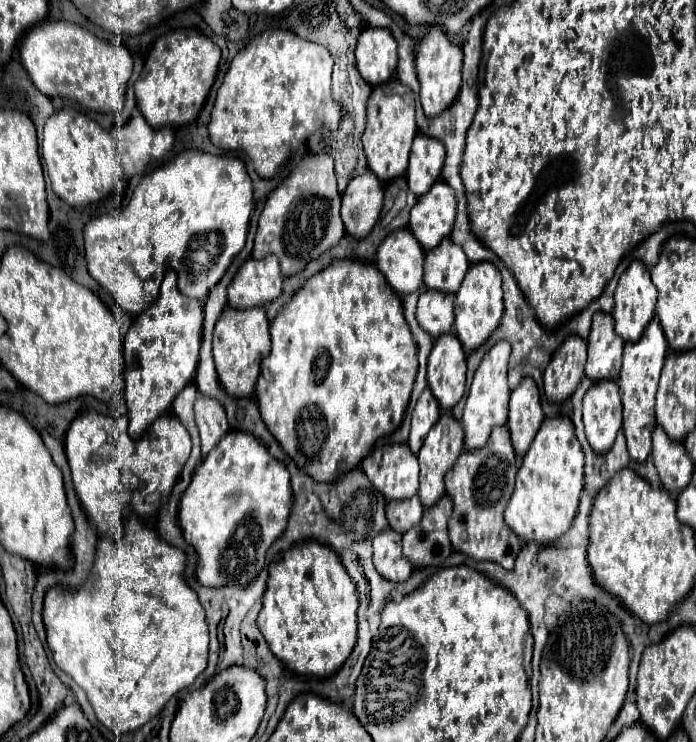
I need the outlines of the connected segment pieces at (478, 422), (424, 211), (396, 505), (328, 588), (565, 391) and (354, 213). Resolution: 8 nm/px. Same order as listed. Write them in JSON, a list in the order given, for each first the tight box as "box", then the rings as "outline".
[{"box":[462,341,510,449],"outline":[[[500,341],[496,343],[482,359],[480,367],[474,373],[474,381],[466,399],[464,407],[464,417],[462,417],[462,429],[464,429],[464,449],[480,449],[494,427],[506,425],[508,421],[508,381],[506,381],[506,371],[508,371],[508,357],[510,357],[510,343]]]},{"box":[410,181,456,249],"outline":[[[436,181],[432,189],[418,199],[410,211],[410,231],[424,249],[434,249],[438,241],[450,235],[456,215],[454,189]]]},{"box":[386,497,424,533],"outline":[[[418,497],[404,499],[404,501],[390,501],[386,505],[388,523],[398,533],[404,533],[406,529],[418,525],[418,521],[422,519],[422,513],[424,513],[424,507]]]},{"box":[256,541,358,677],"outline":[[[306,541],[284,551],[280,563],[270,563],[264,605],[256,623],[274,657],[290,671],[330,677],[356,645],[356,609],[358,591],[338,555],[328,545]]]},{"box":[544,337,586,403],"outline":[[[568,337],[552,355],[544,371],[544,395],[550,403],[564,403],[572,397],[584,377],[586,341],[582,337]]]},{"box":[342,169,384,239],"outline":[[[368,169],[354,177],[342,195],[342,221],[346,235],[362,239],[376,225],[384,201],[380,179]]]}]

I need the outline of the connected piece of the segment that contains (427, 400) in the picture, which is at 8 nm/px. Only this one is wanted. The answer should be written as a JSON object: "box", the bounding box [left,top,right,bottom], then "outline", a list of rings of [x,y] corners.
{"box":[408,389,440,453],"outline":[[[424,389],[412,413],[412,431],[408,437],[408,447],[412,453],[418,453],[418,449],[422,447],[422,441],[426,439],[426,433],[430,431],[434,421],[438,421],[438,417],[440,417],[438,401],[434,399],[430,389]]]}

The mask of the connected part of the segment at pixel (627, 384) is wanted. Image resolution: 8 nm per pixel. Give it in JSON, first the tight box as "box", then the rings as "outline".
{"box":[620,317,666,461],"outline":[[[654,317],[646,331],[642,333],[640,341],[636,343],[626,343],[624,345],[624,359],[622,359],[622,371],[620,371],[620,397],[624,405],[624,435],[628,443],[628,453],[634,461],[646,461],[646,457],[652,451],[652,429],[656,427],[656,417],[654,417],[654,397],[658,389],[658,379],[660,371],[666,359],[666,339],[662,333],[662,327],[658,325],[658,319]]]}

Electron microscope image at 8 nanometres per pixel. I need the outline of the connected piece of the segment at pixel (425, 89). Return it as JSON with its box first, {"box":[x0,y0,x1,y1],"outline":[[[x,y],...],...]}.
{"box":[416,27,464,117],"outline":[[[432,27],[424,35],[424,39],[418,43],[416,73],[418,73],[418,81],[420,81],[420,101],[422,101],[424,113],[428,117],[442,113],[458,97],[458,89],[460,89],[460,83],[462,83],[462,59],[464,59],[462,49],[458,45],[454,45],[446,37],[446,33],[438,27]]]}

